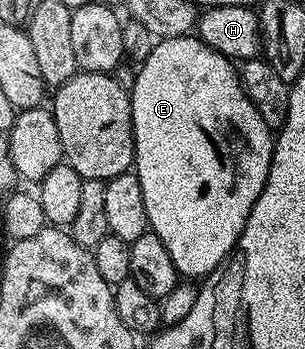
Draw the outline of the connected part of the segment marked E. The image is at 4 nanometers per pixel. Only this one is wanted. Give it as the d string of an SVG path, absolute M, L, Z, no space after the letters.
M197 35L161 38L155 44L152 55L148 55L148 59L144 59L137 66L134 87L129 90L129 95L132 123L134 124L134 164L132 169L140 179L140 191L144 191L144 209L150 224L149 232L156 234L164 243L164 247L168 247L168 255L172 255L172 263L183 278L205 278L207 273L211 273L212 270L223 264L231 251L234 250L234 244L238 242L238 237L248 223L248 215L252 211L256 199L260 199L260 191L264 191L274 154L275 134L264 123L264 119L260 119L260 111L256 111L256 107L248 99L246 88L242 85L242 79L235 62L204 44L202 38Z

